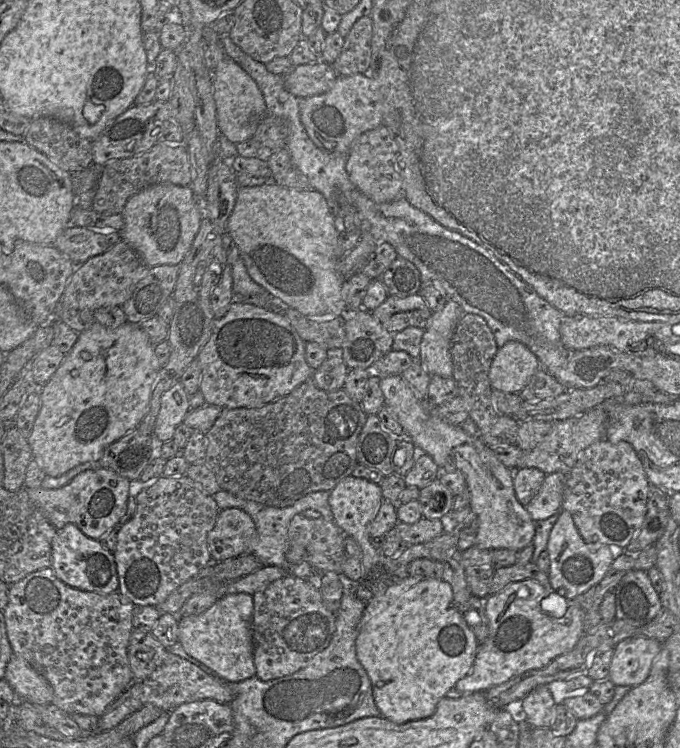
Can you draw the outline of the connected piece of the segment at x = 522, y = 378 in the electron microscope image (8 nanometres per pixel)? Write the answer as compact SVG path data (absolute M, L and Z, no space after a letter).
M509 341L498 349L489 371L493 390L519 394L541 368L536 355L518 341Z

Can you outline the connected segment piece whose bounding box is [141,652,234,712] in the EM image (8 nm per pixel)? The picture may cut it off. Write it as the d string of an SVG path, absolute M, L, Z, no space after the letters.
M168 652L163 664L143 681L142 704L151 704L163 712L170 712L183 703L201 700L214 700L221 704L229 704L234 693L231 682L222 680L216 675L209 675L191 662Z

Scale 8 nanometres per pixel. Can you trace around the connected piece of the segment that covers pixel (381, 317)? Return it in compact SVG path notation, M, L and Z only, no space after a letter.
M420 293L398 297L388 295L387 299L376 309L370 312L392 335L404 330L407 327L418 327L425 329L432 311Z

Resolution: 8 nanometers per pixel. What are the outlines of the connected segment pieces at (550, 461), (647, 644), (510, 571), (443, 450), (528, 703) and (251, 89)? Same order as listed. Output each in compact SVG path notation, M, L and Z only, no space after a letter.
M601 407L592 408L565 420L554 421L549 434L534 449L524 452L518 460L517 469L537 468L546 475L554 472L568 474L584 449L606 439L606 423L607 414Z
M631 637L614 647L609 679L615 686L635 687L649 676L652 662L663 644L647 637Z
M534 562L526 564L515 563L512 566L495 568L489 587L489 595L493 595L508 584L526 579L533 579L540 583L548 595L551 594L548 573L542 572Z
M401 375L381 377L385 406L397 419L420 453L432 457L440 469L458 469L469 493L469 508L478 519L474 547L496 550L500 548L519 552L529 544L535 534L535 522L516 498L513 475L480 436L470 436L461 426L451 425L435 414L435 406L428 399L419 399Z
M541 685L529 692L522 700L524 720L532 728L550 728L554 721L556 703L548 685Z
M225 57L212 72L212 83L219 132L234 144L252 138L259 121L267 113L256 82L235 61Z

